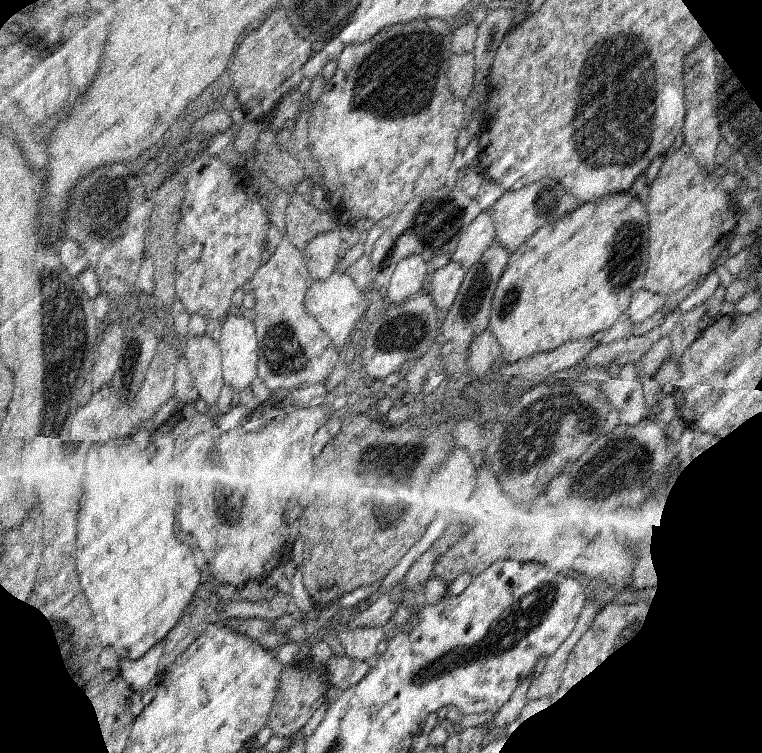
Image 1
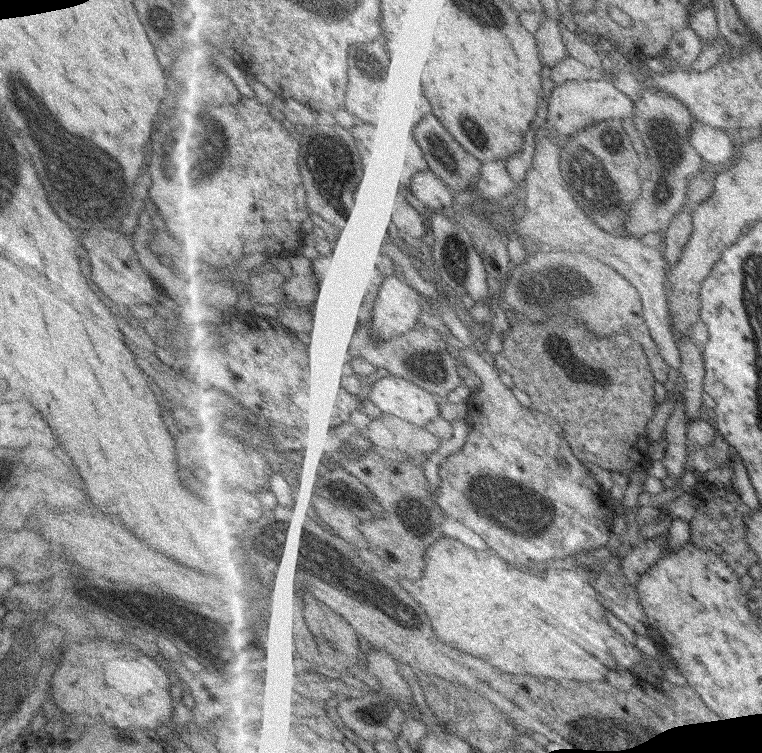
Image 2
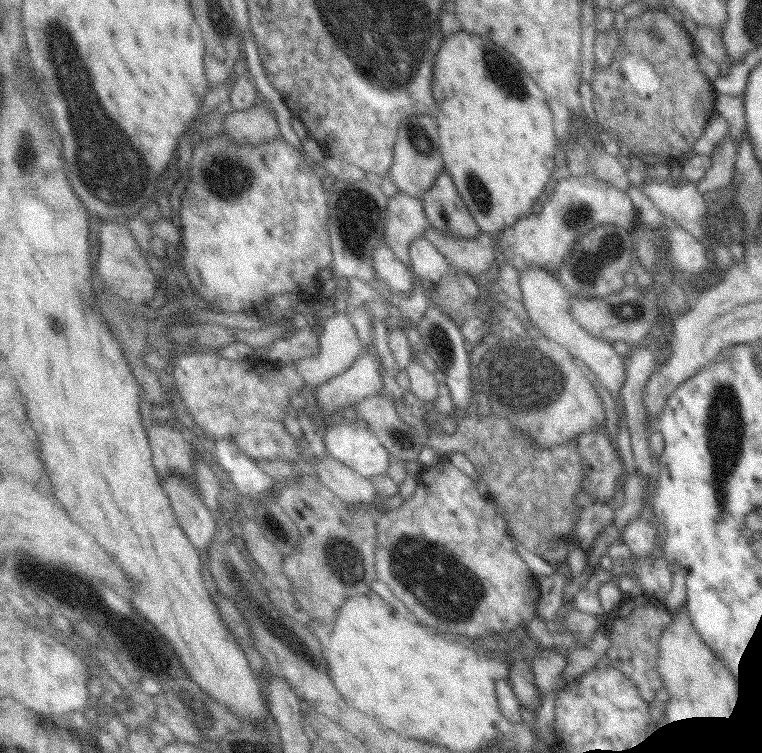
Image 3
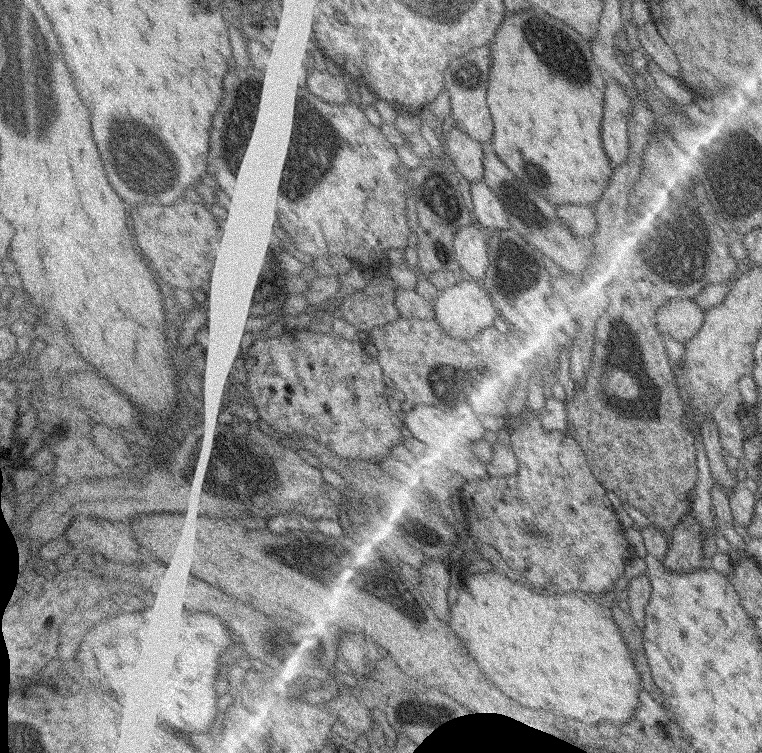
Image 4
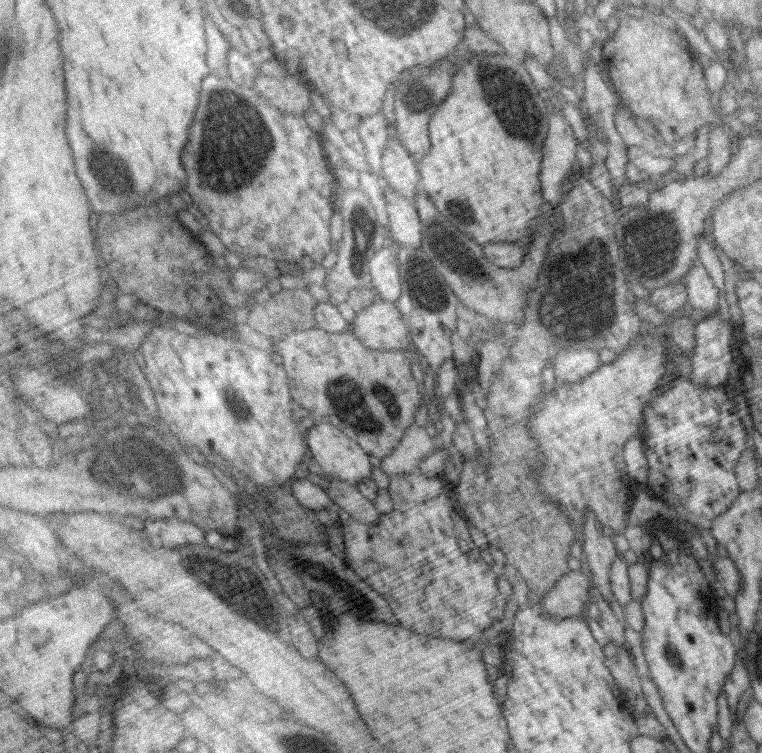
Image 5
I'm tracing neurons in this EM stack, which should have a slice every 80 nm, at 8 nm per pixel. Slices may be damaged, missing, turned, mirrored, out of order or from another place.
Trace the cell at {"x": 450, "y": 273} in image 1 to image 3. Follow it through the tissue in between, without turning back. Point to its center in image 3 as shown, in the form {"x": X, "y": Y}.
{"x": 429, "y": 263}

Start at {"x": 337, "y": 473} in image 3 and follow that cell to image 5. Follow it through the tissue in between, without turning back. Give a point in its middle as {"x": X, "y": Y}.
{"x": 345, "y": 496}

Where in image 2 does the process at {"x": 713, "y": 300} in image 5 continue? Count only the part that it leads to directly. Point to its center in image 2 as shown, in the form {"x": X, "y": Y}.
{"x": 717, "y": 148}

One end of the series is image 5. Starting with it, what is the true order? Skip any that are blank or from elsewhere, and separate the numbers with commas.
5, 4, 1, 2, 3

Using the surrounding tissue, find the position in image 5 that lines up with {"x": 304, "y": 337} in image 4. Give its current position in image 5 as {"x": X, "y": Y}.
{"x": 214, "y": 342}

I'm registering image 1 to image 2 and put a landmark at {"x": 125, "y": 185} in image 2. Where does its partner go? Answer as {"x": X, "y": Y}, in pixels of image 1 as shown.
{"x": 342, "y": 27}

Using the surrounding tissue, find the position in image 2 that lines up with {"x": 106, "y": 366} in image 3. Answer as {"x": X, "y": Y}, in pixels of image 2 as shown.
{"x": 115, "y": 375}

